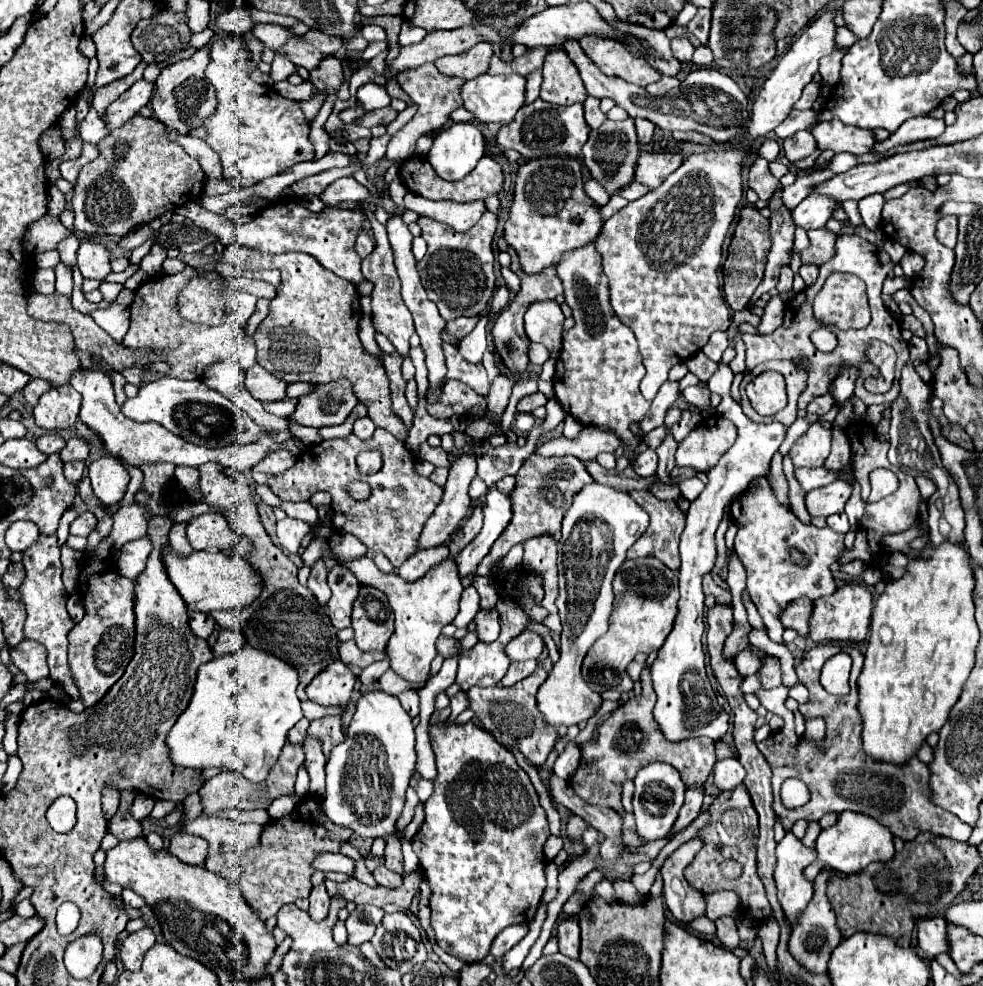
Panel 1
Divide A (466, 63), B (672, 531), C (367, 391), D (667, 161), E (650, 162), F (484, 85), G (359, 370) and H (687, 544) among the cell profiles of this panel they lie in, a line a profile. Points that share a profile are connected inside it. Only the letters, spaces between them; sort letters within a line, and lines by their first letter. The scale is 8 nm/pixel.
A
B
C G
D E
F
H

